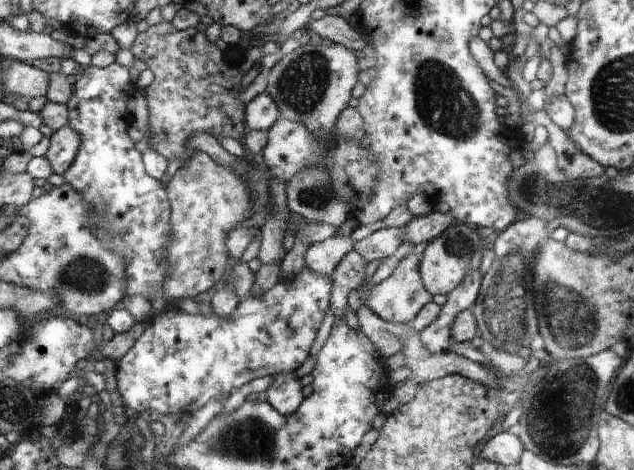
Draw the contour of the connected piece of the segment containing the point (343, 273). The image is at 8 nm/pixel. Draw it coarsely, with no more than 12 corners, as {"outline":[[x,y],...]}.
{"outline":[[354,249],[331,277],[330,307],[345,317],[348,295],[367,281],[364,257]]}

